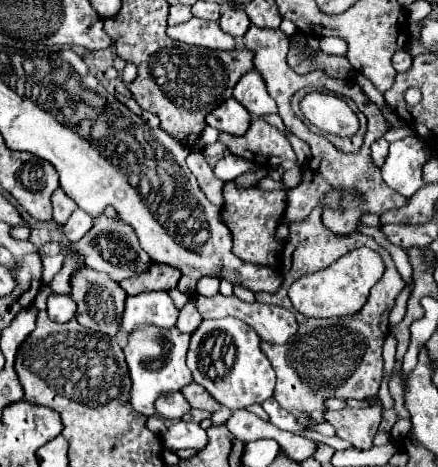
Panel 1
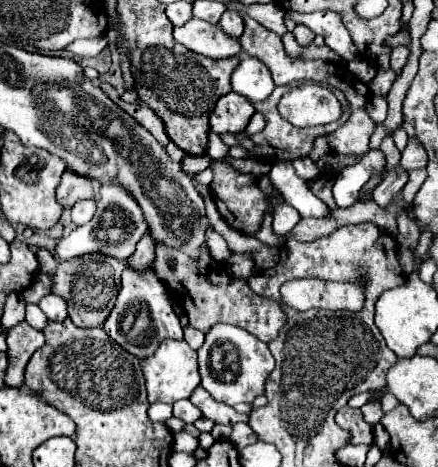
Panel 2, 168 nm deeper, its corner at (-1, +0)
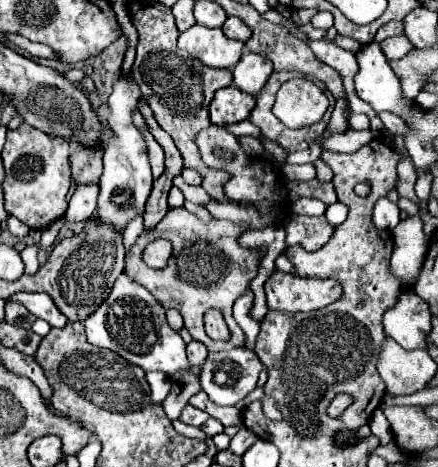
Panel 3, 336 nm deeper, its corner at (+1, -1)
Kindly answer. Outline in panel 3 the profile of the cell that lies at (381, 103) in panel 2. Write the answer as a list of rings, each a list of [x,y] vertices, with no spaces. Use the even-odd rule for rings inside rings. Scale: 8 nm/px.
[[[352,114],[348,120],[348,128],[352,130],[369,130],[370,120],[365,114]]]

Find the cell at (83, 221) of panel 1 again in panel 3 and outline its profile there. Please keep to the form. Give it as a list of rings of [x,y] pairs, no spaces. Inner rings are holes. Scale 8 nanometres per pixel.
[[[78,184],[66,210],[68,222],[84,222],[88,220],[96,210],[96,200],[100,194],[98,184]]]

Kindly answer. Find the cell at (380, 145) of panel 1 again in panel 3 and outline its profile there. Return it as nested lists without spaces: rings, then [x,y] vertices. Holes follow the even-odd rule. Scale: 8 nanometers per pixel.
[[[336,202],[336,204],[330,204],[330,206],[326,208],[324,218],[326,218],[328,224],[338,226],[338,224],[342,224],[342,222],[346,220],[346,214],[348,214],[348,208],[346,208],[342,202]]]

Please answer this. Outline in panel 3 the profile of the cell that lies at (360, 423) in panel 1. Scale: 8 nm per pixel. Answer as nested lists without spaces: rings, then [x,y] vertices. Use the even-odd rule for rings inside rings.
[[[336,394],[336,396],[330,400],[330,404],[328,404],[328,416],[330,416],[330,418],[342,416],[342,412],[346,410],[346,406],[350,406],[352,402],[354,402],[352,396],[348,396],[348,394]]]

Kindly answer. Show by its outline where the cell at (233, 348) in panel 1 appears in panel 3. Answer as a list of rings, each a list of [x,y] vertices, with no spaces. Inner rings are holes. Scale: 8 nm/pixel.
[[[232,348],[228,352],[214,352],[214,354],[208,354],[208,360],[202,366],[200,386],[216,404],[232,406],[232,404],[244,400],[256,388],[260,370],[262,370],[262,362],[252,350]]]

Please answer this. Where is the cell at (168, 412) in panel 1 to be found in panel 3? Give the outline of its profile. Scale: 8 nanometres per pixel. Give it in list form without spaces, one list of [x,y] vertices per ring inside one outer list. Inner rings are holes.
[[[190,404],[184,408],[184,412],[182,412],[182,416],[180,416],[180,420],[182,420],[184,424],[190,424],[190,426],[202,426],[208,418],[210,418],[210,416],[204,414],[204,410],[198,410],[198,408],[190,406]]]

